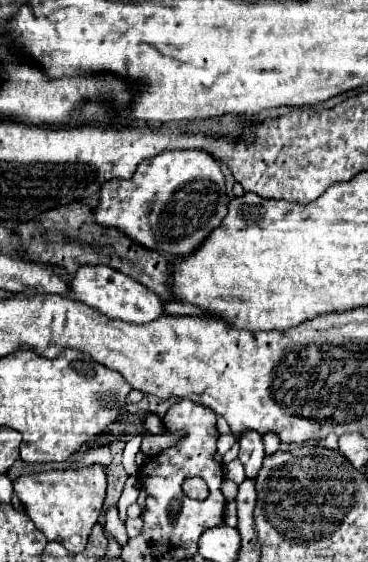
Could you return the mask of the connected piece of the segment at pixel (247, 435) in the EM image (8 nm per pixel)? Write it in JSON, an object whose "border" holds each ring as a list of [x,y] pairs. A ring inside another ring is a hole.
{"border":[[[242,432],[242,436],[238,438],[240,444],[240,462],[244,464],[246,476],[256,478],[260,466],[262,466],[262,458],[264,458],[264,444],[262,444],[262,436],[258,436],[258,432]]]}

